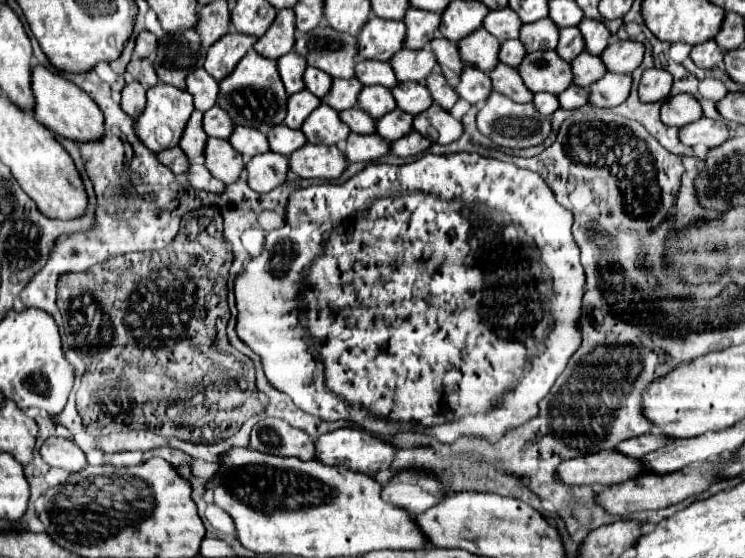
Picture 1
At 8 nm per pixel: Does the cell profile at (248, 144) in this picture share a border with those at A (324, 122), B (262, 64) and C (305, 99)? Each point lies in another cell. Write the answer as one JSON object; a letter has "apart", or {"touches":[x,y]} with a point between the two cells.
{"A":"apart","B":{"touches":[250,127]},"C":"apart"}

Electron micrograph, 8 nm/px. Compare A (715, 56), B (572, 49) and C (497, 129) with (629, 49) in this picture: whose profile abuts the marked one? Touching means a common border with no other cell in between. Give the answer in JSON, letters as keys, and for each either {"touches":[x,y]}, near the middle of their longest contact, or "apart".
{"A":"apart","B":"apart","C":"apart"}

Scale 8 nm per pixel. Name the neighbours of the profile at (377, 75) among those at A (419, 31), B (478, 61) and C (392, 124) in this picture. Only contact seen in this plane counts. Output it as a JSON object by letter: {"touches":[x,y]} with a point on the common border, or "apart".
{"A":"apart","B":"apart","C":"apart"}

